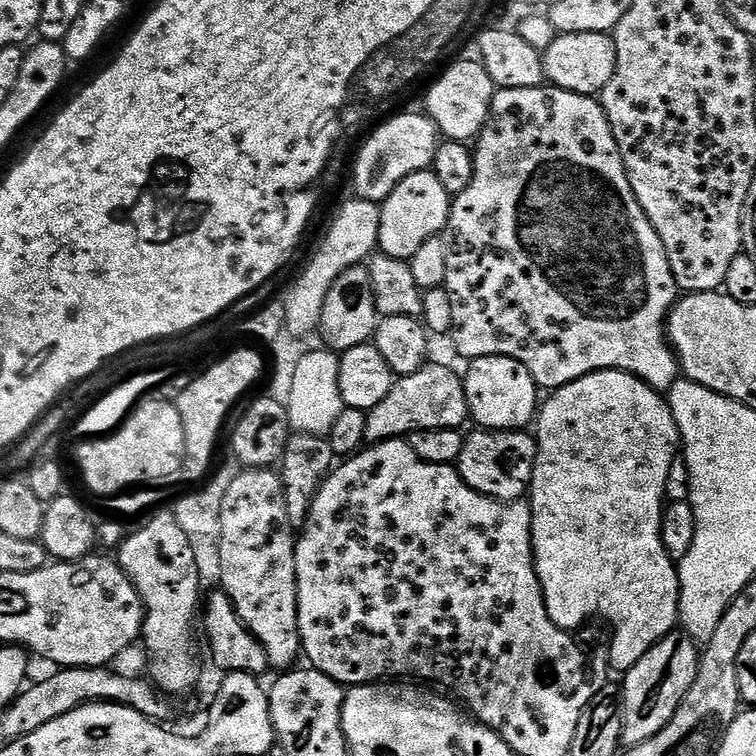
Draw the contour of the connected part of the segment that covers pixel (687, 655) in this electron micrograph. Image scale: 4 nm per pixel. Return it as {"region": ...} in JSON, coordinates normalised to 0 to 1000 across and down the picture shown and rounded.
{"region":[[[894,833],[889,840],[876,844],[837,884],[824,890],[825,948],[821,985],[837,989],[865,976],[865,971],[874,968],[886,955],[886,950],[892,950],[913,907],[918,907],[926,885],[926,865],[922,848],[903,835]]]}

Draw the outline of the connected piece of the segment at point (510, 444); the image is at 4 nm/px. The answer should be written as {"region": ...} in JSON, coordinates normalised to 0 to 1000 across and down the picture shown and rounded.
{"region":[[[628,569],[614,578],[606,623],[627,648],[651,661],[687,661],[702,647],[709,615],[709,579],[698,569]]]}

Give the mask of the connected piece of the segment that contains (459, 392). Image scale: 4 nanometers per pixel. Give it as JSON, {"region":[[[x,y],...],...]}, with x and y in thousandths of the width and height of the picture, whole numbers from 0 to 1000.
{"region":[[[575,479],[562,481],[548,495],[528,499],[520,507],[516,521],[511,521],[511,526],[505,526],[505,532],[500,532],[500,537],[495,537],[485,548],[487,585],[528,582],[558,569],[612,567],[614,560],[620,560],[622,556],[619,528],[610,493],[597,492],[590,483]]]}

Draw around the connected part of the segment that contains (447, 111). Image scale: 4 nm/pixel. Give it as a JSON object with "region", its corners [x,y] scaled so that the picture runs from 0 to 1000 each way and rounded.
{"region":[[[624,77],[624,79],[608,79],[604,85],[598,85],[593,91],[590,90],[575,102],[578,106],[573,108],[571,118],[566,122],[566,143],[563,143],[563,151],[577,164],[578,176],[587,185],[624,188],[624,184],[636,173],[635,181],[630,185],[630,190],[627,189],[627,205],[624,208],[627,230],[622,235],[622,246],[616,246],[616,251],[611,251],[611,257],[601,261],[598,276],[593,284],[593,296],[587,300],[585,308],[587,324],[590,325],[590,368],[587,369],[586,381],[595,389],[595,406],[598,413],[595,451],[598,450],[599,458],[603,459],[604,468],[615,471],[615,478],[619,479],[631,476],[632,474],[643,474],[644,471],[673,471],[675,474],[680,474],[685,479],[690,479],[690,484],[696,484],[696,489],[704,492],[705,500],[709,501],[709,507],[716,515],[725,513],[724,516],[734,516],[737,513],[747,513],[754,505],[759,505],[771,497],[778,497],[782,492],[802,492],[808,489],[811,492],[832,492],[835,497],[843,497],[847,503],[852,503],[868,519],[874,521],[884,520],[892,511],[894,501],[901,496],[899,479],[894,474],[894,464],[884,454],[884,446],[881,443],[884,411],[894,403],[897,396],[894,369],[886,357],[886,347],[881,341],[881,331],[876,325],[876,320],[870,315],[865,299],[854,288],[854,283],[849,278],[849,272],[833,246],[831,231],[823,214],[823,204],[817,198],[817,188],[812,188],[812,177],[807,172],[807,161],[802,156],[799,142],[795,140],[792,131],[788,127],[771,127],[770,124],[759,124],[754,119],[743,119],[742,116],[729,114],[716,114],[712,116],[664,116],[659,119],[656,112],[652,111],[648,98],[643,98],[640,86],[630,77]]]}

